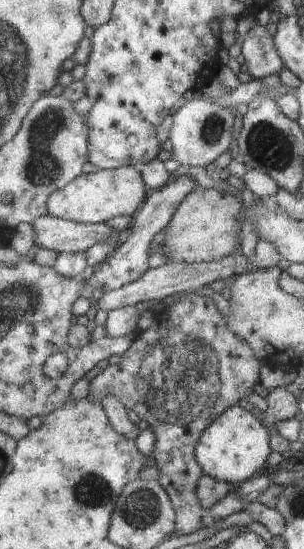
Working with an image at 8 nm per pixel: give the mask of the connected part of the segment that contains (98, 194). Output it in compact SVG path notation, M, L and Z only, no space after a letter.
M136 166L121 167L117 170L100 170L82 174L64 189L58 190L49 201L52 215L77 222L101 224L112 221L120 215L132 217L138 213L149 198L149 184Z

